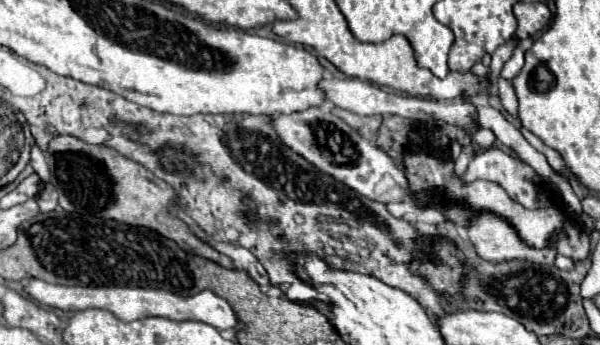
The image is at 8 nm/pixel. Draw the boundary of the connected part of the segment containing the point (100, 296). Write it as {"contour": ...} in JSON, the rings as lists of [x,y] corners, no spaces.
{"contour":[[[31,278],[23,286],[23,290],[39,304],[59,308],[59,310],[87,310],[87,308],[103,308],[113,312],[123,322],[141,320],[147,316],[163,316],[169,320],[199,320],[205,324],[211,324],[215,328],[237,328],[239,320],[231,306],[213,294],[211,290],[203,290],[195,296],[183,298],[169,290],[157,290],[157,288],[129,288],[129,286],[67,286],[67,284],[49,284],[45,280]]]}

